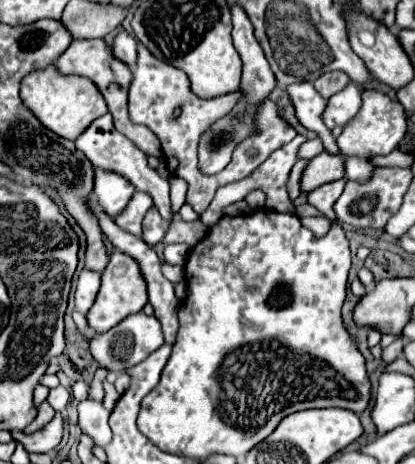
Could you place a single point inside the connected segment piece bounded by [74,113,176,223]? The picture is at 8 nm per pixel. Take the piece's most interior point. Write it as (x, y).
(101, 143)

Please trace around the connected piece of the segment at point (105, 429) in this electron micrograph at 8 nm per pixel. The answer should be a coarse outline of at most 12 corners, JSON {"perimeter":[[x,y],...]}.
{"perimeter":[[98,401],[78,403],[82,433],[104,447],[112,439],[108,411]]}

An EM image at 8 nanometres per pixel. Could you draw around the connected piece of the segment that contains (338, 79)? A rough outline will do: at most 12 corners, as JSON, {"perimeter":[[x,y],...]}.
{"perimeter":[[332,71],[320,75],[314,87],[324,99],[342,91],[348,75]]}

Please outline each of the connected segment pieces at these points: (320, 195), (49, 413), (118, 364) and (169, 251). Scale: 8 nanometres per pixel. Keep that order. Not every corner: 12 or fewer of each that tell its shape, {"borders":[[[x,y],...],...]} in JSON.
{"borders":[[[346,179],[310,191],[308,203],[328,219]],[[46,401],[24,433],[34,433],[52,421],[55,411]],[[134,313],[90,339],[90,353],[122,373],[164,343],[152,315]],[[166,245],[164,259],[170,265],[184,265],[188,245]]]}

